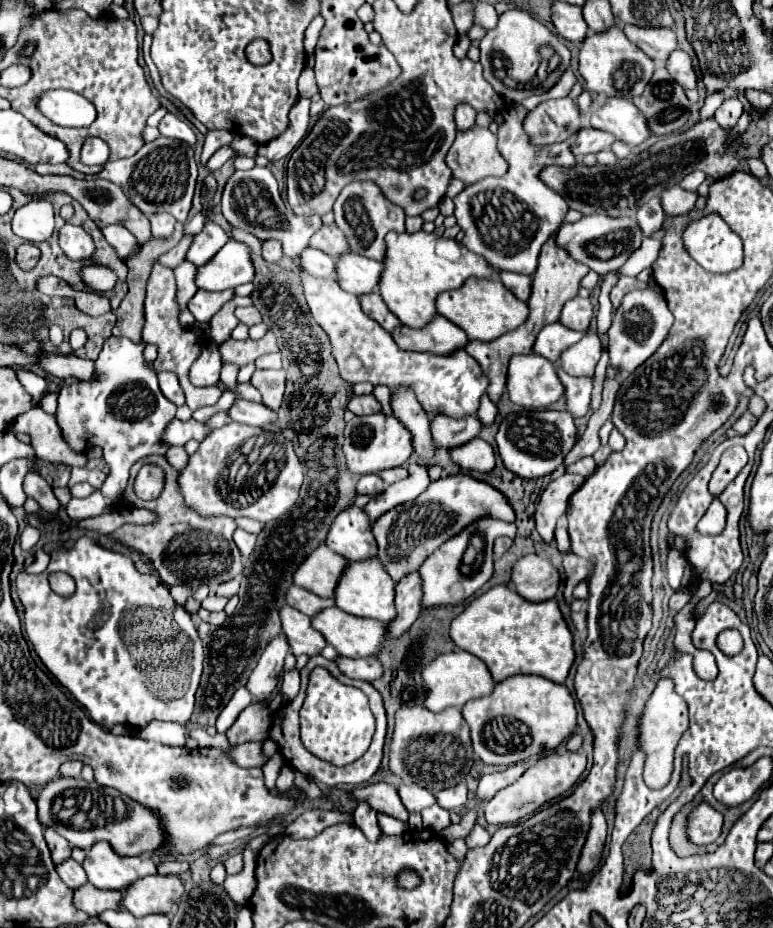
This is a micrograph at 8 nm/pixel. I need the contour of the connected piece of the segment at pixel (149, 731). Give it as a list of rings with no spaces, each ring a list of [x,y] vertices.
[[[156,722],[138,730],[140,738],[162,742],[168,746],[184,746],[186,744],[186,728],[178,722]]]

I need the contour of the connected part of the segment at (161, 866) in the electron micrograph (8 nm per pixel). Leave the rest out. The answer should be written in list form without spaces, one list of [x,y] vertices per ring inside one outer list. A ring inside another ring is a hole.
[[[166,860],[156,864],[158,874],[182,874],[188,872],[188,862],[178,862],[178,860]]]

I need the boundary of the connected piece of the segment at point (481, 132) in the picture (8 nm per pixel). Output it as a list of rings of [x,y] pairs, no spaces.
[[[480,126],[458,132],[446,162],[452,176],[464,184],[476,184],[488,176],[504,176],[508,172],[508,164],[496,148],[496,136]]]

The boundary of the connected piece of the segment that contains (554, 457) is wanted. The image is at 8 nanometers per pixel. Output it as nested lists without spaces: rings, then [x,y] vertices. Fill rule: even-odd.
[[[520,410],[508,414],[498,428],[496,444],[504,466],[522,476],[538,478],[554,472],[576,442],[576,426],[572,416],[560,410]]]

